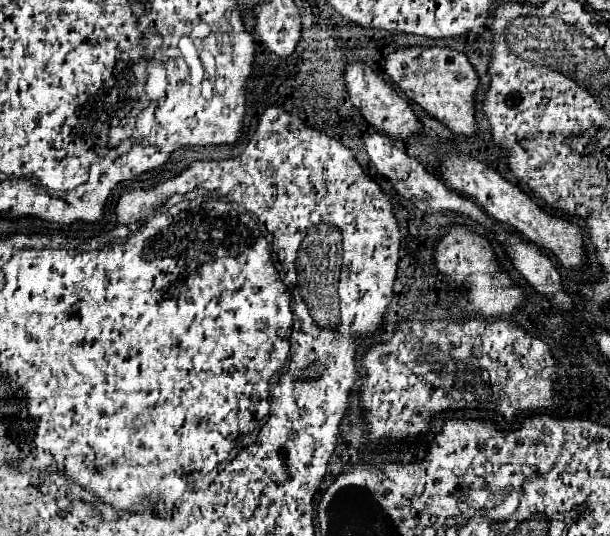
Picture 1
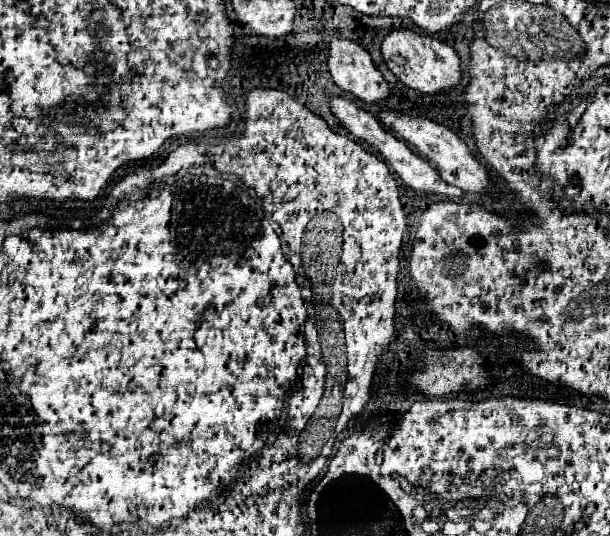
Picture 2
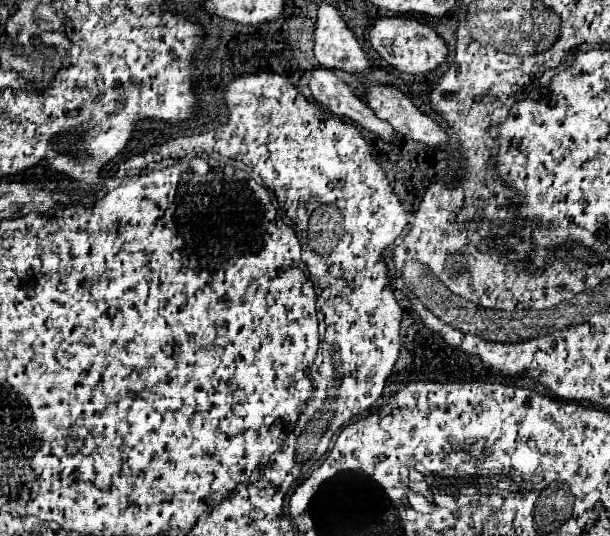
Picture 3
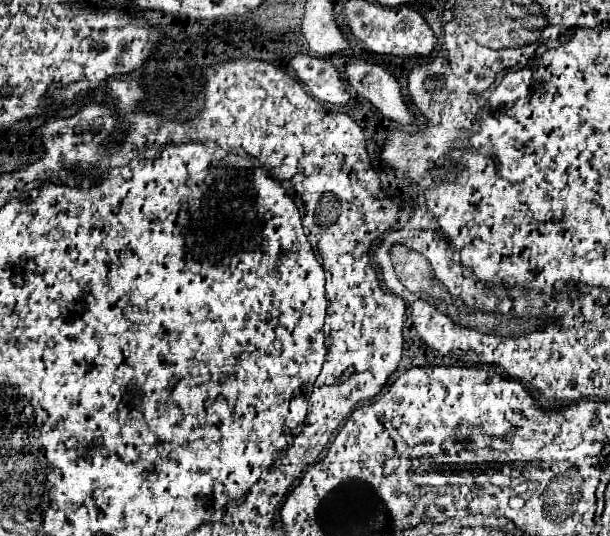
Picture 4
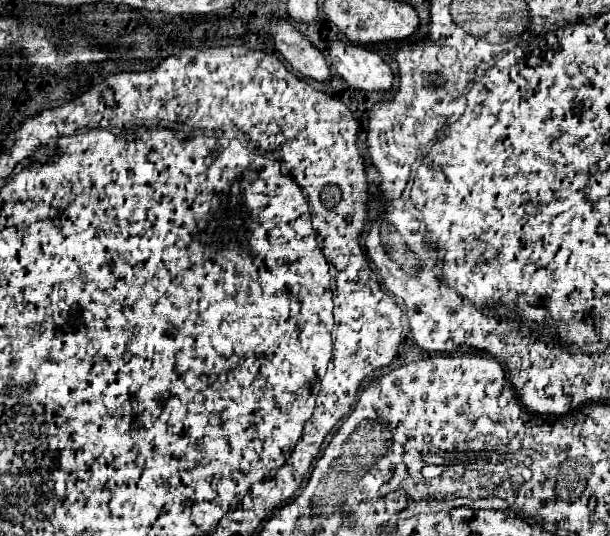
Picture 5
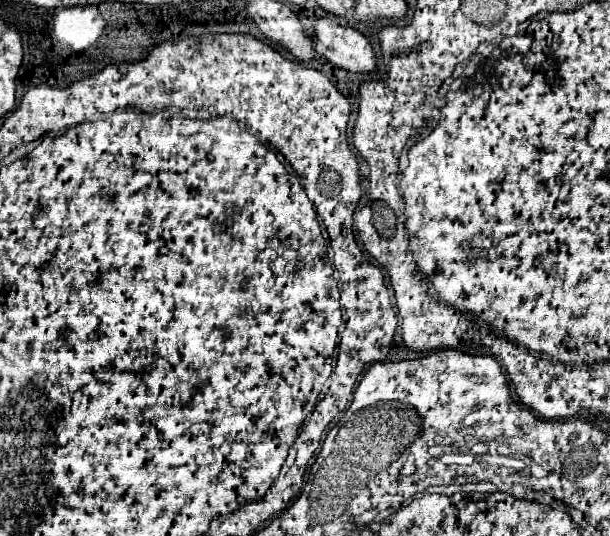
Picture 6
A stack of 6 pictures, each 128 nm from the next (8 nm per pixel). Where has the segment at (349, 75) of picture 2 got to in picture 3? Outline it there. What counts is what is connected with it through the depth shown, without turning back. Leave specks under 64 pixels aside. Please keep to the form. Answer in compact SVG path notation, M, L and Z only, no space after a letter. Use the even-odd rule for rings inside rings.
M330 4L318 8L314 42L314 54L324 68L358 74L364 80L370 80L372 66L366 52Z

